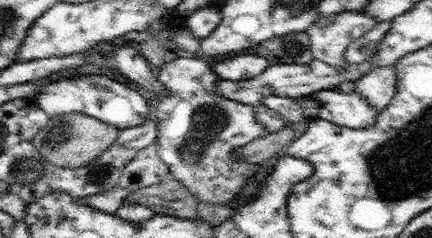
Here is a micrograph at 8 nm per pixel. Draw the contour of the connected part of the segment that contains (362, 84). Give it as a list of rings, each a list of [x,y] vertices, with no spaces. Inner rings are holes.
[[[371,66],[369,72],[353,82],[353,87],[380,113],[396,93],[395,66]]]

